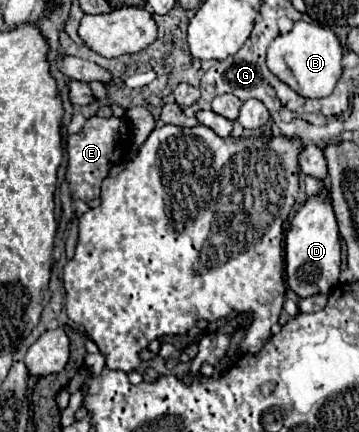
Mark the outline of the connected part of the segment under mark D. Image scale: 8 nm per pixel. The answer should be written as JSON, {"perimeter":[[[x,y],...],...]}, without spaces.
{"perimeter":[[[308,198],[308,202],[298,210],[286,232],[286,284],[300,298],[314,294],[330,294],[338,284],[340,276],[340,234],[336,226],[336,216],[332,204],[322,198]]]}

